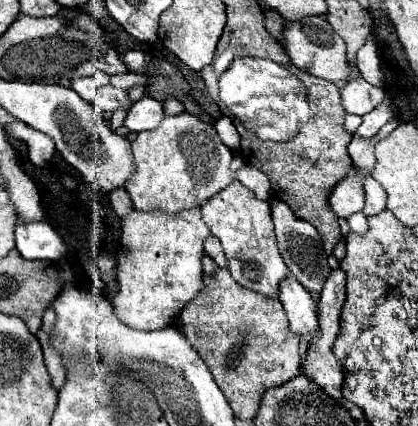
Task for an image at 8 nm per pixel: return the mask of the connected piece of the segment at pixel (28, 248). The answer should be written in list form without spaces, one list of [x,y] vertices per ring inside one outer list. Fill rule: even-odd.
[[[38,220],[16,226],[16,250],[26,260],[56,262],[66,254],[66,244],[46,220]]]

